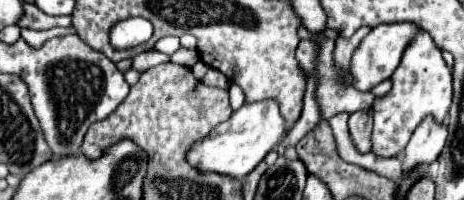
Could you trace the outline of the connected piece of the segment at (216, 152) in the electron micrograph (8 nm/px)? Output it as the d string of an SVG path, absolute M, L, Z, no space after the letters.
M265 99L259 103L243 105L225 123L213 127L213 131L209 131L205 139L193 143L193 147L187 153L187 163L191 163L191 167L195 167L197 171L211 171L227 175L231 179L243 179L275 145L279 145L283 135L285 121L277 109L277 101Z

